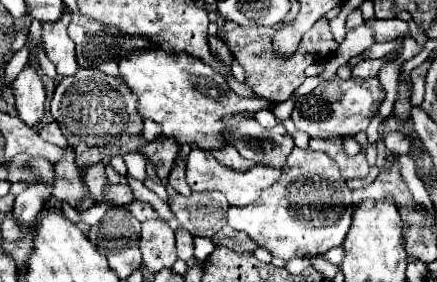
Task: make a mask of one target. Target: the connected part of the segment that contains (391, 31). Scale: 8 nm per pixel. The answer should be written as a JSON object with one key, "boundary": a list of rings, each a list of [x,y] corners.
{"boundary":[[[370,18],[364,20],[364,24],[374,32],[374,40],[376,42],[390,42],[398,36],[404,36],[408,30],[408,24],[402,20],[378,20],[378,18]]]}

